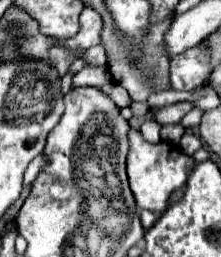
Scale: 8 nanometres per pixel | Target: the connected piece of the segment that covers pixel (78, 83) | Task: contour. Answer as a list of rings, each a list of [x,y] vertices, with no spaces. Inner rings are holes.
[[[85,67],[73,77],[73,87],[101,87],[111,83],[107,67]]]

